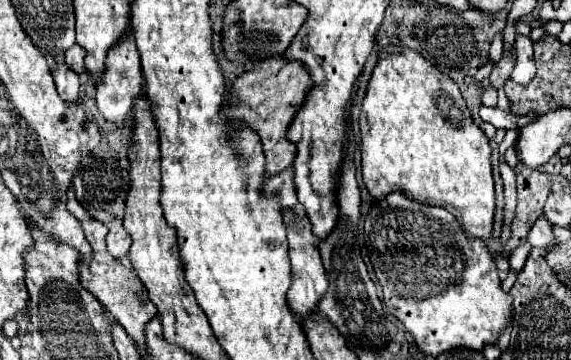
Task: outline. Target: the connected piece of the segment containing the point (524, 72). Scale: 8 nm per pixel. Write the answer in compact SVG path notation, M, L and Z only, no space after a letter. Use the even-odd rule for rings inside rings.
M517 35L515 39L517 47L517 63L511 73L511 79L525 85L535 77L535 59L533 59L533 41L525 35Z

